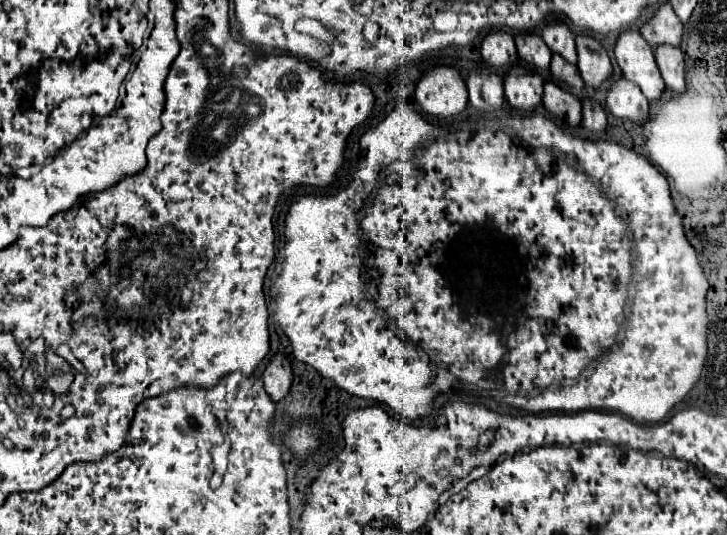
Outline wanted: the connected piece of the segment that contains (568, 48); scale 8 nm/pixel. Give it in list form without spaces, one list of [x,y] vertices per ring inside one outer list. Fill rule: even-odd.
[[[553,21],[553,23],[547,23],[541,31],[541,37],[543,41],[547,43],[547,47],[553,51],[553,53],[559,53],[563,59],[567,59],[569,63],[577,63],[577,51],[575,51],[575,35],[573,31],[561,23],[561,21]]]

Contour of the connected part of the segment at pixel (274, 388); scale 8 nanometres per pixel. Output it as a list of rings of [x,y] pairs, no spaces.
[[[277,351],[273,355],[273,359],[267,363],[265,371],[263,371],[263,383],[265,383],[265,391],[269,393],[269,397],[273,401],[283,399],[289,393],[293,381],[293,373],[291,373],[291,365],[285,357],[285,353]]]

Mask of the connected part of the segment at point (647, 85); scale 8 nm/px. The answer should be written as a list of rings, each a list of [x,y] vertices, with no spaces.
[[[627,29],[619,35],[615,43],[615,59],[623,71],[623,77],[637,83],[649,101],[661,99],[665,91],[663,77],[655,63],[651,45],[641,39],[637,29]]]

